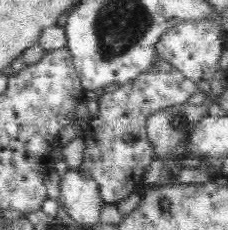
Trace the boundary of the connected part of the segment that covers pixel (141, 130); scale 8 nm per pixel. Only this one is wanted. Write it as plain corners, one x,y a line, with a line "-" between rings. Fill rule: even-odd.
159,59
150,71
119,85
113,92
104,93
92,104
94,113
83,130
85,150
78,168
98,184
103,203
117,204
131,194
141,193
145,168
154,156
153,141
146,133
147,119
157,110
187,102
197,90
197,83
183,76
177,67
-
125,134
131,134
134,141
125,143

